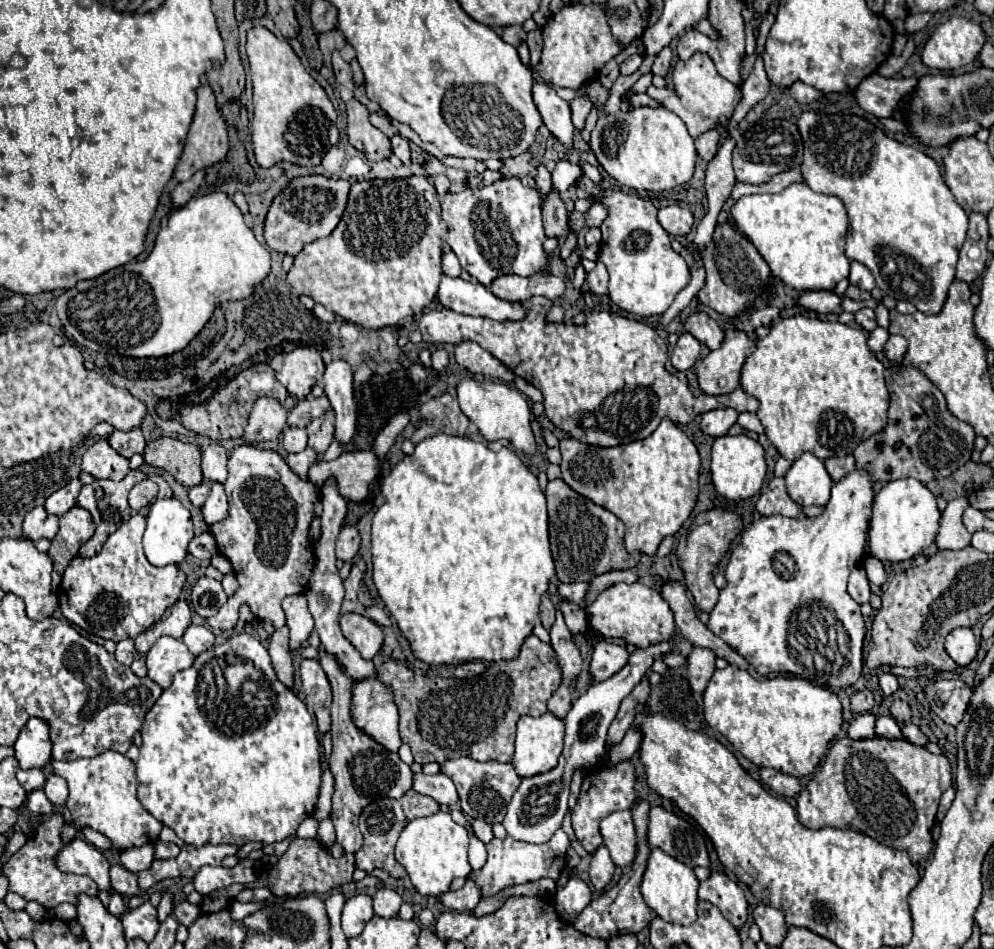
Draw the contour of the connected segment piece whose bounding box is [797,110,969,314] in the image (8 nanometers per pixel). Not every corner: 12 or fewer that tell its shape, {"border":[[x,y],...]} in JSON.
{"border":[[801,114],[801,172],[847,258],[939,314],[969,218],[935,160],[859,116]]}

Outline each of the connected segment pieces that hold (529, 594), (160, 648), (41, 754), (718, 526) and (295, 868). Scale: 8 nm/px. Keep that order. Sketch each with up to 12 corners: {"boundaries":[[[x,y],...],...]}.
{"boundaries":[[[519,456],[381,482],[373,584],[425,664],[513,660],[555,566]],[[171,636],[147,652],[149,678],[163,690],[195,656]],[[29,718],[15,742],[23,770],[51,762],[49,724]],[[737,512],[695,516],[677,548],[685,586],[707,614],[719,600],[713,570],[743,530]],[[293,838],[259,882],[275,896],[325,894],[351,880],[353,854],[335,860]]]}

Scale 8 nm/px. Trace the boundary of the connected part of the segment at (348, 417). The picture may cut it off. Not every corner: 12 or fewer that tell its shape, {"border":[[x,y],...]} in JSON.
{"border":[[335,360],[323,374],[335,412],[335,440],[355,434],[353,372]]}

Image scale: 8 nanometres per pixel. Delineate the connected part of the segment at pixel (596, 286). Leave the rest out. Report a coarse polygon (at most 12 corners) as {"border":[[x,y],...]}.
{"border":[[601,260],[587,274],[589,290],[597,296],[607,294],[609,274]]}

